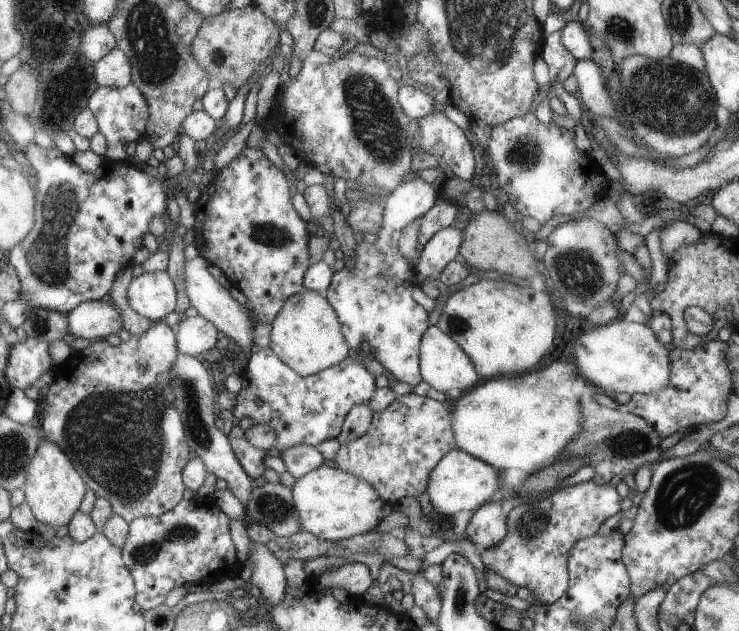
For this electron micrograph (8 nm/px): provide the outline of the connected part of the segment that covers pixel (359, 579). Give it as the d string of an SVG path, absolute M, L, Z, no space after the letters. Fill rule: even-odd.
M348 563L333 571L326 571L319 576L319 581L330 590L344 588L350 596L362 595L374 582L370 568L364 563Z

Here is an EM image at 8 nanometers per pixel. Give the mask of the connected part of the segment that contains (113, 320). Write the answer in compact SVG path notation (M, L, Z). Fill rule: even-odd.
M84 301L67 314L69 332L91 341L105 340L109 334L118 334L123 328L123 314L114 303Z

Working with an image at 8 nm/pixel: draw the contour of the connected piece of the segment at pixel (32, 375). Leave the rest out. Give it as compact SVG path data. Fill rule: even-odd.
M28 337L11 346L4 375L12 388L30 388L43 374L56 370L48 346L46 340Z

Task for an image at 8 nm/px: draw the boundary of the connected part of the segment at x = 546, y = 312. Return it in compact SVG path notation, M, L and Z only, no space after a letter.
M480 278L479 282L448 296L437 325L463 347L483 380L498 374L520 374L530 370L542 360L556 336L556 316L548 292L492 279Z

